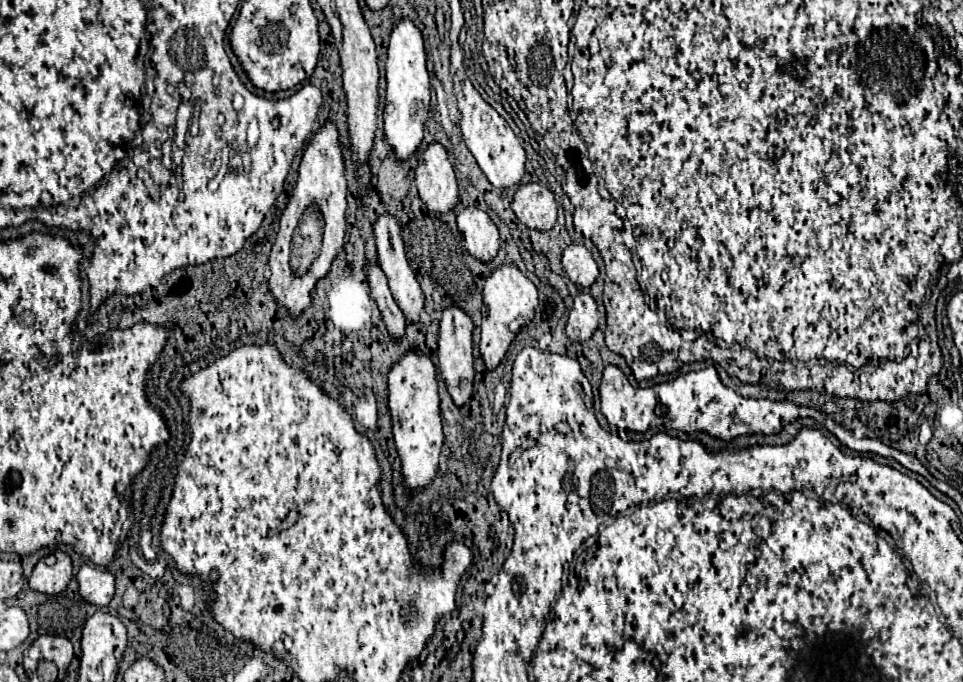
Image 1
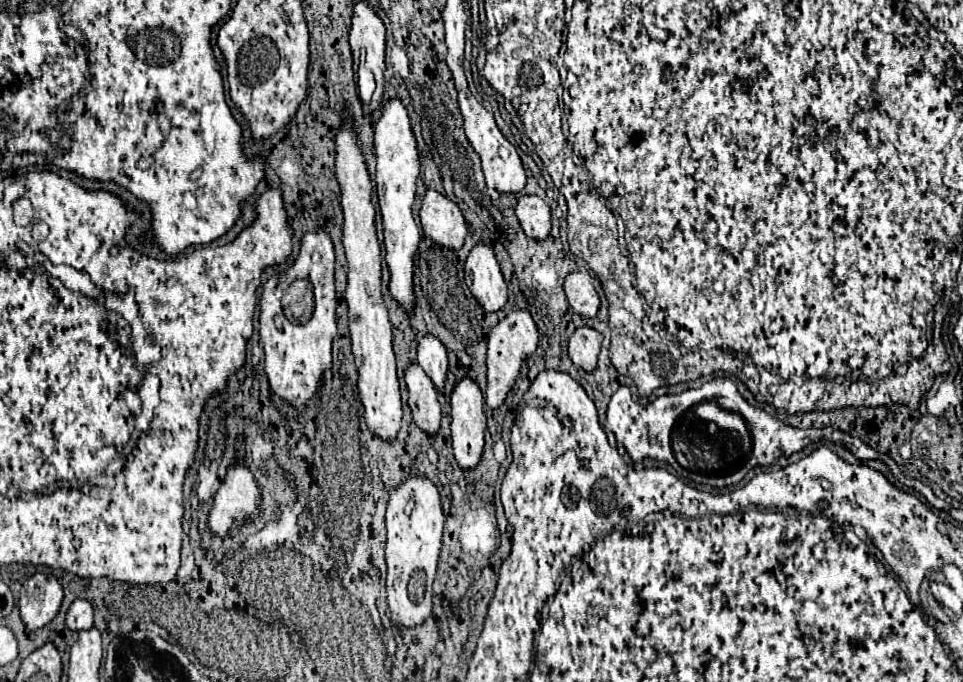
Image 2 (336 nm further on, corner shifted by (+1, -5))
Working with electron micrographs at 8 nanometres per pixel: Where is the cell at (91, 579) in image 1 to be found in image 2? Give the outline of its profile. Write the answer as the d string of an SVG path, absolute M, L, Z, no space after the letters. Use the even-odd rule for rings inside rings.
M77 599L71 603L67 617L65 617L65 625L71 631L83 631L83 629L91 629L93 627L93 607L89 601L85 599Z

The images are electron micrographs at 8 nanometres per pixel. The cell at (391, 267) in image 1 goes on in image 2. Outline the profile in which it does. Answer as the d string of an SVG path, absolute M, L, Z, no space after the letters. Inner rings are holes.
M425 335L419 341L419 349L417 349L417 363L419 367L427 373L427 377L431 379L433 387L439 391L445 385L447 379L447 351L443 347L443 343L433 337L433 335Z

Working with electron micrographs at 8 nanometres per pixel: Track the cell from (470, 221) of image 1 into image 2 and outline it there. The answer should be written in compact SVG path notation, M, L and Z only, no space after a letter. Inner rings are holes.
M475 245L465 261L465 281L485 311L499 311L507 303L507 285L495 253L487 245Z

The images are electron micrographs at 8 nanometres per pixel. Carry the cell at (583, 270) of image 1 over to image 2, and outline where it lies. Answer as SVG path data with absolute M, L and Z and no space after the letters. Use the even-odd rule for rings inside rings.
M573 271L565 279L565 295L573 311L583 319L593 319L599 311L599 295L587 271Z

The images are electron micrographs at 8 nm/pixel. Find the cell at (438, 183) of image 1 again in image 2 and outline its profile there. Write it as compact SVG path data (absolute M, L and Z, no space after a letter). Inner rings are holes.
M429 189L423 199L419 217L421 217L423 231L437 245L449 251L457 251L463 247L467 225L465 225L463 213L451 199L437 193L435 189Z

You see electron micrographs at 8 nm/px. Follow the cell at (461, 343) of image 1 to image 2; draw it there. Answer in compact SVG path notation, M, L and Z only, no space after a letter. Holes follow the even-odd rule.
M461 379L451 395L451 435L453 455L461 469L473 469L485 445L485 413L483 395L475 381Z

